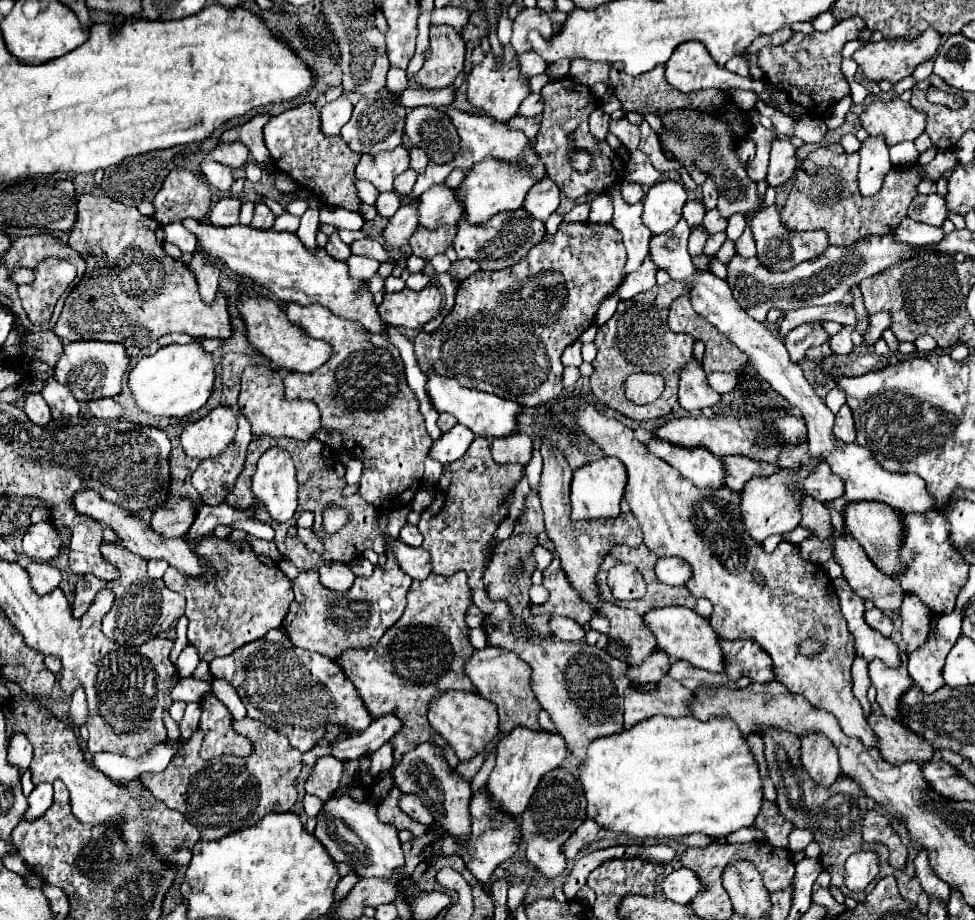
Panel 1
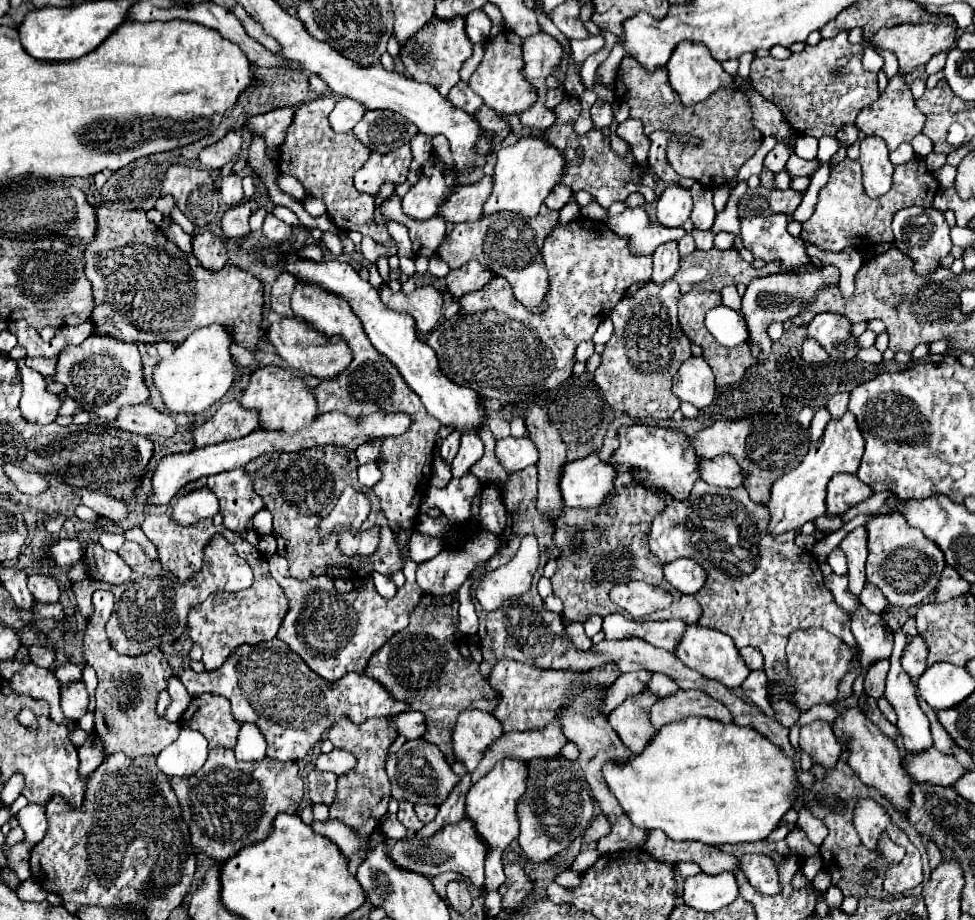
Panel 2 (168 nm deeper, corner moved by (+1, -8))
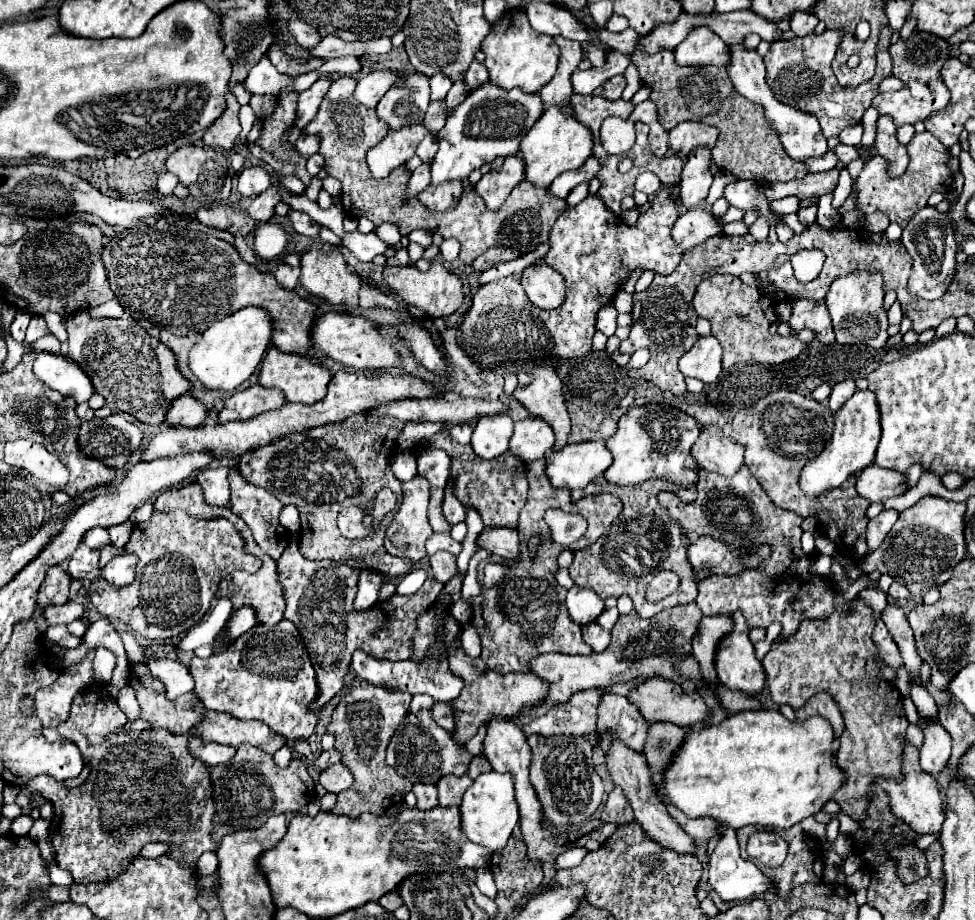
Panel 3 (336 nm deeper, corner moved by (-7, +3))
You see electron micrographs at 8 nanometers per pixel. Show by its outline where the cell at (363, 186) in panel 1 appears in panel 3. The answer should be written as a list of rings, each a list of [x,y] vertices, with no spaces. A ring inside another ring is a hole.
[[[448,180],[448,184],[428,184],[418,200],[432,212],[444,212],[458,202],[462,192],[462,180]]]

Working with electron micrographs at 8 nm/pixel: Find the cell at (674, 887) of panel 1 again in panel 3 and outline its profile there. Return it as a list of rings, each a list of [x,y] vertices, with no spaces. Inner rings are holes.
[[[726,828],[722,840],[718,842],[716,850],[710,856],[710,880],[708,884],[722,896],[722,900],[738,900],[738,902],[746,902],[758,894],[764,892],[776,892],[774,888],[774,880],[764,876],[758,866],[754,862],[746,862],[740,856],[738,850],[738,838],[736,838],[736,830],[734,828]]]

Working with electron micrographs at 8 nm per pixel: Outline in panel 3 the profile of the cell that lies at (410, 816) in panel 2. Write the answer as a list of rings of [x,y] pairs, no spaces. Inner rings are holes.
[[[414,784],[412,792],[418,798],[416,808],[418,810],[430,810],[434,806],[438,806],[438,792],[436,792],[436,784]]]

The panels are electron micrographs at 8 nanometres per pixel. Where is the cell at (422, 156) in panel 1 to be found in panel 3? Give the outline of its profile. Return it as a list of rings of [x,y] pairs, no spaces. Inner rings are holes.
[[[432,100],[428,110],[426,110],[426,120],[424,126],[428,128],[428,132],[438,134],[440,128],[446,122],[446,100]]]

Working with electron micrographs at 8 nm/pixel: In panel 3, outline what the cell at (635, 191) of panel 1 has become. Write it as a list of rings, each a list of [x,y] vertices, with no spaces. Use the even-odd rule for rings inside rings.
[[[644,172],[644,174],[640,174],[638,180],[636,180],[636,190],[648,194],[650,198],[660,190],[660,186],[662,186],[662,184],[660,184],[660,178],[658,178],[656,174],[652,174],[652,172]]]

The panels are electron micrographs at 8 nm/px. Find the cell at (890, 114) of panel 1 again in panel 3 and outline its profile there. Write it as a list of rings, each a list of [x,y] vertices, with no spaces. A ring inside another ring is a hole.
[[[912,32],[910,38],[894,42],[890,46],[892,56],[892,74],[902,80],[902,90],[898,92],[886,92],[878,94],[872,100],[872,106],[880,114],[888,114],[894,118],[894,124],[914,124],[918,120],[926,120],[930,114],[946,108],[950,104],[950,92],[946,84],[940,80],[940,68],[944,66],[944,60],[950,58],[950,44],[946,40],[940,40],[940,36],[924,36],[924,32]]]

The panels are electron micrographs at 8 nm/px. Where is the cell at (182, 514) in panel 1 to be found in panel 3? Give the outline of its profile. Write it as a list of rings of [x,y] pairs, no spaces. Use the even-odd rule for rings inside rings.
[[[228,466],[222,468],[206,468],[198,474],[196,482],[202,486],[204,498],[212,506],[226,506],[230,500],[230,488],[228,488]]]

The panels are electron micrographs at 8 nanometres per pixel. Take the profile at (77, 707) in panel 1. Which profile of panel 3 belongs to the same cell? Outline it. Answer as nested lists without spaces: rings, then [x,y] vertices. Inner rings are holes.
[[[98,648],[96,658],[94,658],[94,676],[96,682],[108,684],[112,680],[112,672],[116,668],[116,654],[110,652],[108,648]]]

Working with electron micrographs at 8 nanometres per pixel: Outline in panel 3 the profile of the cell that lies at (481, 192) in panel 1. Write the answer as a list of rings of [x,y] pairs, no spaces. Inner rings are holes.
[[[550,106],[520,142],[522,160],[526,162],[526,180],[538,188],[548,188],[562,172],[580,168],[592,156],[592,144],[592,130],[586,124],[580,124],[574,116],[564,114],[562,108]]]

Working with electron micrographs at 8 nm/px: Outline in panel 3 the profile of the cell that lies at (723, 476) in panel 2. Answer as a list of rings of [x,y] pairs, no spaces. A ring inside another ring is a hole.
[[[710,424],[700,430],[696,444],[692,446],[692,456],[700,464],[700,468],[734,476],[738,468],[744,464],[744,446],[734,444],[718,426]]]

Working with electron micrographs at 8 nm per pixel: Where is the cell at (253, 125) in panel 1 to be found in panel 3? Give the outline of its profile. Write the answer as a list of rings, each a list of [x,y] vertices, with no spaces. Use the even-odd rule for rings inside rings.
[[[318,78],[308,90],[300,92],[298,96],[298,120],[296,120],[296,128],[304,128],[318,112],[318,106],[324,98],[324,94],[328,92],[332,80],[330,78]]]

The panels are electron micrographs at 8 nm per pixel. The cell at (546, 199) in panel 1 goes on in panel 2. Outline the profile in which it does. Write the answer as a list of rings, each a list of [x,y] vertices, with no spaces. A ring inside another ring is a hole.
[[[556,185],[556,187],[550,191],[550,195],[546,197],[544,205],[548,205],[548,209],[560,211],[560,209],[566,205],[566,201],[568,201],[570,195],[572,195],[572,191],[570,191],[568,187],[564,187],[564,185]]]

